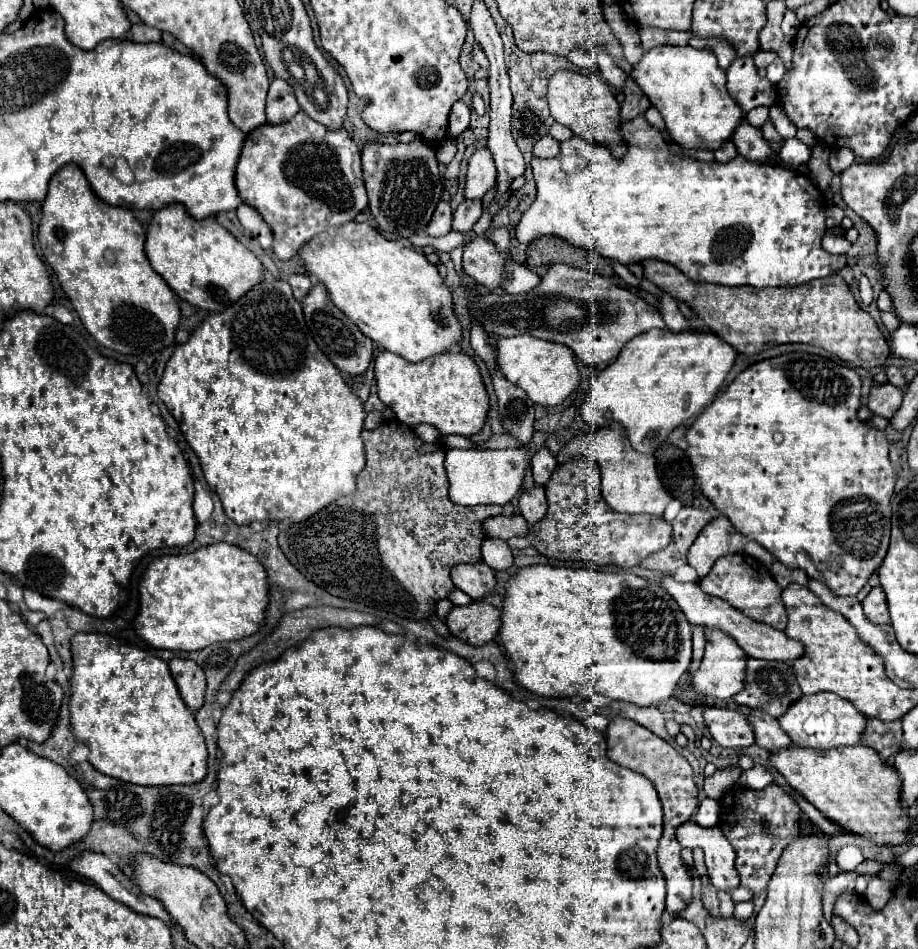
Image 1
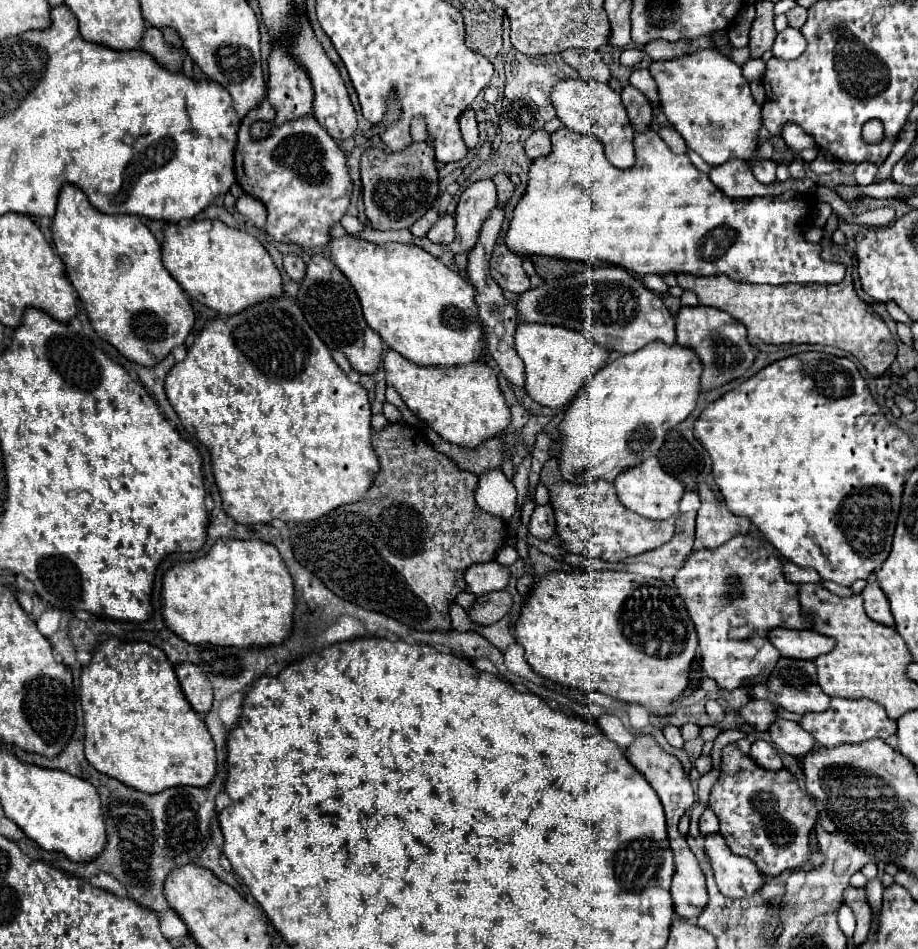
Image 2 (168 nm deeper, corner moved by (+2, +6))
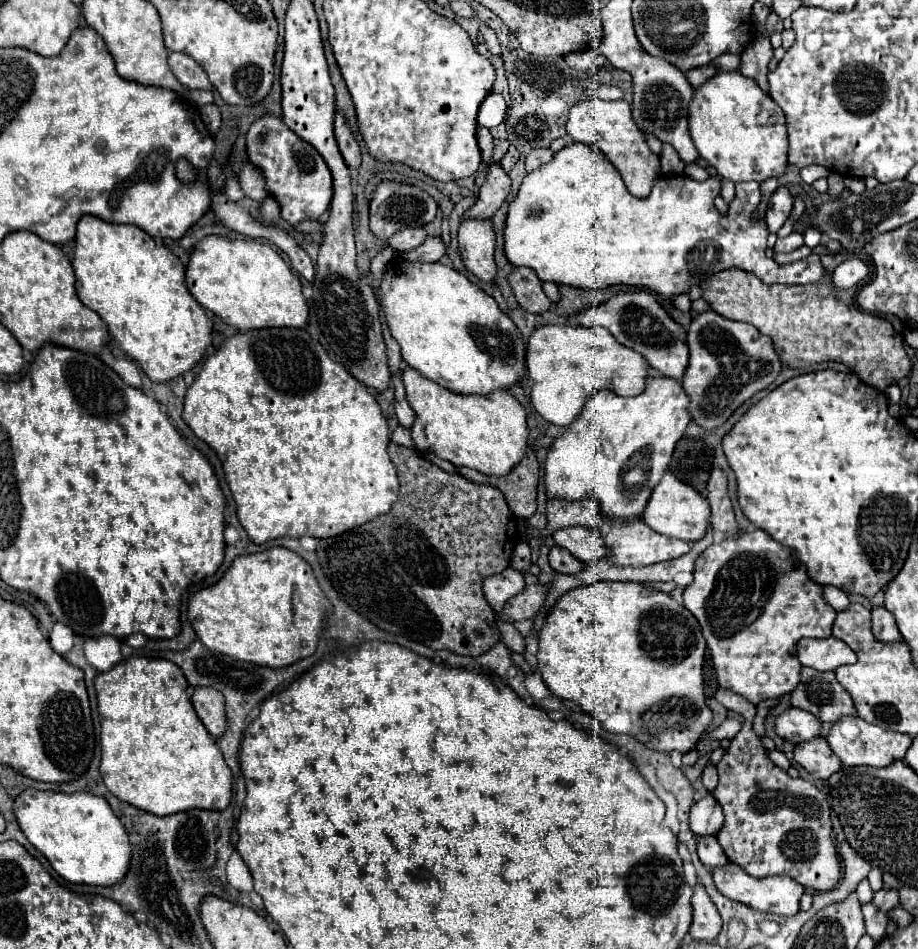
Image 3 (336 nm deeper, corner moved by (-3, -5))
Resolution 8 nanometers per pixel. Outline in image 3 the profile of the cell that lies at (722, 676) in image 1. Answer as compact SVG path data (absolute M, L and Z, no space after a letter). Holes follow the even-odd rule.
M762 529L738 533L734 537L724 537L722 541L714 543L710 549L706 549L698 557L698 561L696 561L696 567L694 567L694 583L684 589L684 605L686 605L686 609L692 611L692 615L698 619L698 623L702 627L706 645L710 649L712 661L714 661L714 669L716 669L716 677L718 677L720 687L726 687L726 689L732 689L732 691L744 695L754 705L758 705L764 699L782 697L782 695L794 691L794 685L798 685L798 681L800 681L800 669L802 669L802 665L800 665L800 661L796 657L796 643L800 639L804 639L804 637L830 637L832 635L832 623L834 623L834 617L836 617L836 611L824 599L824 589L808 577L806 565L802 565L798 559L794 559L792 557L792 551L788 547L780 545L778 541L774 541Z

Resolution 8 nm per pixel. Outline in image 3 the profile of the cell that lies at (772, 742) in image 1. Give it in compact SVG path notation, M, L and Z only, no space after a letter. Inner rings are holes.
M824 737L800 743L794 751L794 761L800 763L812 777L822 781L828 781L832 773L842 769L842 761L838 761Z

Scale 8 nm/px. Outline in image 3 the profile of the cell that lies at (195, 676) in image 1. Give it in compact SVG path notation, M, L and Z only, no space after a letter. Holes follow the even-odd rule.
M196 687L192 693L192 705L208 729L212 737L222 737L222 733L228 729L226 709L224 709L224 697L220 691L212 687Z

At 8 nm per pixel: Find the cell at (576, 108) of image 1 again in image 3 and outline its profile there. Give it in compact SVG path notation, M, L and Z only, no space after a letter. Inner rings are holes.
M590 99L576 103L566 121L566 131L574 141L586 143L600 151L620 173L626 189L634 197L648 197L652 191L654 181L662 175L660 171L660 159L648 149L644 133L636 127L632 121L632 109L626 101L602 101L602 99Z

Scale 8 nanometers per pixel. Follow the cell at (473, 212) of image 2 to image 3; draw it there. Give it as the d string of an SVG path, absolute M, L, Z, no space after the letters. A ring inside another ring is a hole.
M468 219L462 221L458 231L458 243L460 243L460 255L468 271L472 271L480 281L496 285L496 261L494 261L494 231L492 221L478 221Z

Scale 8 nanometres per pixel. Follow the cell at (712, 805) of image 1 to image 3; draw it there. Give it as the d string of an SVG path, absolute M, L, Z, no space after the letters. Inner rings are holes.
M702 837L698 841L698 857L702 861L702 865L706 865L706 869L716 869L722 865L728 865L728 857L726 853L722 853L722 847L718 845L716 837Z

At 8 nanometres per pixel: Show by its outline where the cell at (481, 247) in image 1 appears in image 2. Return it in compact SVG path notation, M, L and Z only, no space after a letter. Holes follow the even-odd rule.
M497 244L495 246L489 264L491 264L489 270L491 270L493 280L503 290L509 290L513 294L521 294L521 292L531 288L529 276L521 268L523 258L519 254L515 254L515 252L511 252L505 244Z

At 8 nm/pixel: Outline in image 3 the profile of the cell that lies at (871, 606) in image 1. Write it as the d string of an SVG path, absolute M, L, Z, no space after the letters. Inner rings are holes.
M884 607L872 609L872 633L880 643L894 643L902 639L900 631L896 629L894 617Z

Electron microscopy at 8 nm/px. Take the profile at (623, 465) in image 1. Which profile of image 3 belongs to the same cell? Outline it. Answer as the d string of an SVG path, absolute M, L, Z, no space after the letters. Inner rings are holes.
M668 471L668 473L664 473L662 481L654 489L642 519L644 519L646 525L650 525L654 531L658 531L662 535L694 543L694 541L700 541L706 535L706 527L708 527L708 519L710 519L710 505L708 505L706 497L702 493L698 493L690 485L678 481Z

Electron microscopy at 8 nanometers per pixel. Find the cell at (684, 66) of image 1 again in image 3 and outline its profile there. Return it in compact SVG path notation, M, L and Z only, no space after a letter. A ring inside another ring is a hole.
M718 73L696 89L690 103L690 135L700 151L720 177L738 181L780 179L788 171L788 133L782 109L768 93L758 89L754 81L734 73Z

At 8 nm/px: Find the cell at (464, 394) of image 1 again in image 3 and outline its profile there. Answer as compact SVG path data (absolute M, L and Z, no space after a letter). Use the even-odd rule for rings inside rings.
M412 367L402 371L408 403L416 415L412 439L418 449L432 451L456 467L468 467L486 475L506 475L528 449L528 425L524 407L508 393L490 395L456 395L438 383L422 377Z

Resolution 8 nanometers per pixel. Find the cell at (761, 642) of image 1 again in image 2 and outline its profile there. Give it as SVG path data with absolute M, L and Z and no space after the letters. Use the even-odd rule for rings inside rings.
M773 628L767 634L767 640L779 650L781 656L813 660L833 648L833 640L817 634L813 630L787 630Z

